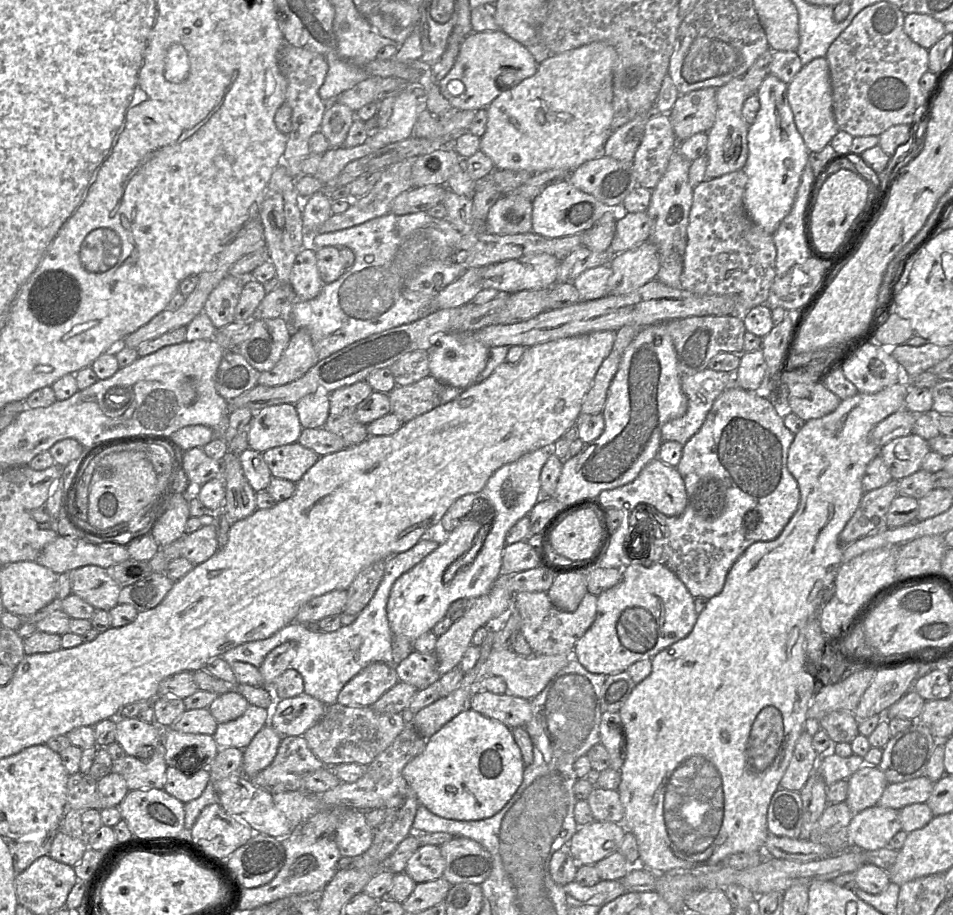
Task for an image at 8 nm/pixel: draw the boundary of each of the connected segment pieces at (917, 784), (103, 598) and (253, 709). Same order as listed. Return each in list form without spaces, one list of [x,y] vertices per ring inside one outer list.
[[[925,775],[900,783],[888,783],[877,805],[900,810],[910,804],[926,803],[934,783]]]
[[[87,565],[68,572],[72,594],[81,597],[96,609],[110,611],[118,604],[122,587],[109,575],[107,569]]]
[[[250,704],[237,719],[218,723],[213,738],[219,749],[238,748],[244,750],[266,724],[268,724],[267,709]]]

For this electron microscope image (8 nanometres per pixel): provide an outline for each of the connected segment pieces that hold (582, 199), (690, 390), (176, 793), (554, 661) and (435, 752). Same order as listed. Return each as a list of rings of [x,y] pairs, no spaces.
[[[567,179],[547,186],[532,200],[532,232],[546,238],[581,234],[589,229],[611,208],[574,187]]]
[[[706,368],[692,375],[682,375],[681,388],[687,397],[687,411],[664,424],[662,441],[677,441],[684,445],[699,431],[714,401],[731,384],[733,372]]]
[[[175,767],[166,770],[166,782],[164,790],[182,803],[188,803],[201,796],[210,781],[208,769],[201,769],[195,775],[190,775],[191,769],[187,769],[186,775]]]
[[[492,649],[471,685],[471,694],[483,690],[483,680],[491,676],[496,676],[504,679],[507,686],[506,693],[532,700],[570,660],[571,654],[523,657],[515,653],[512,649]]]
[[[469,708],[427,739],[423,752],[405,765],[402,774],[419,805],[434,815],[459,821],[477,821],[494,816],[510,801],[523,781],[524,769],[512,729]]]

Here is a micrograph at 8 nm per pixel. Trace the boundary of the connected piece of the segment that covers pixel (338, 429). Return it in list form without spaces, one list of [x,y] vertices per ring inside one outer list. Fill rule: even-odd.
[[[363,380],[329,393],[330,408],[324,427],[340,436],[346,446],[355,446],[369,437],[367,426],[355,418],[355,411],[372,392]]]

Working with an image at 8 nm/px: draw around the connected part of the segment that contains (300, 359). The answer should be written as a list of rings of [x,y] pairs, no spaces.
[[[292,330],[292,336],[282,357],[269,371],[259,373],[258,384],[280,386],[302,377],[318,362],[309,332]]]

